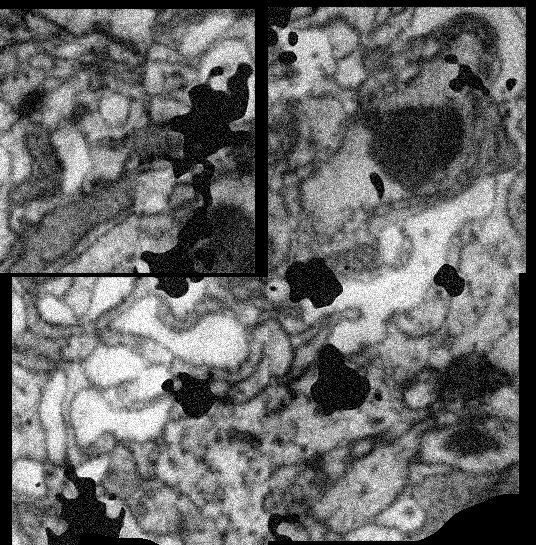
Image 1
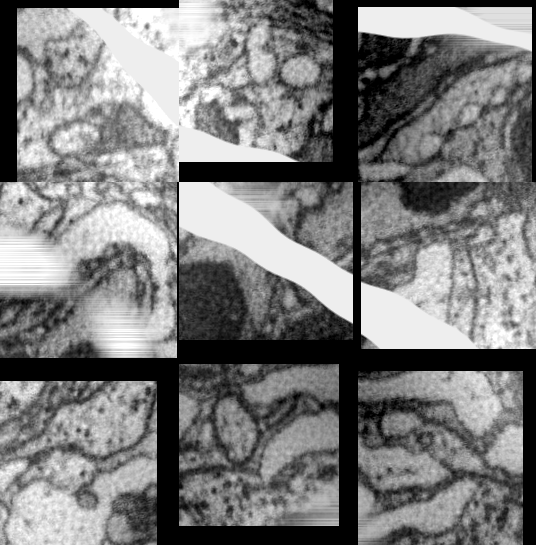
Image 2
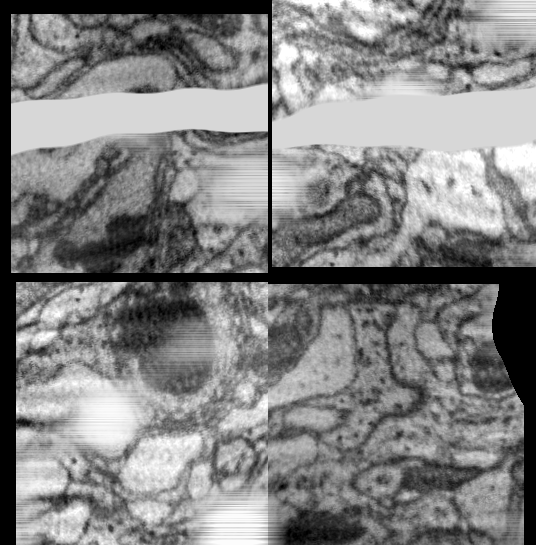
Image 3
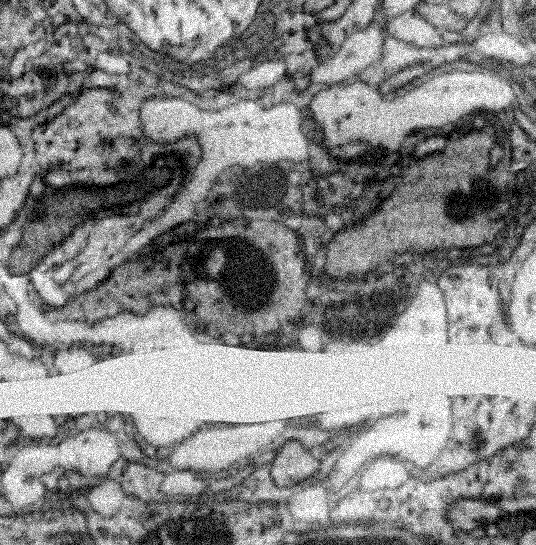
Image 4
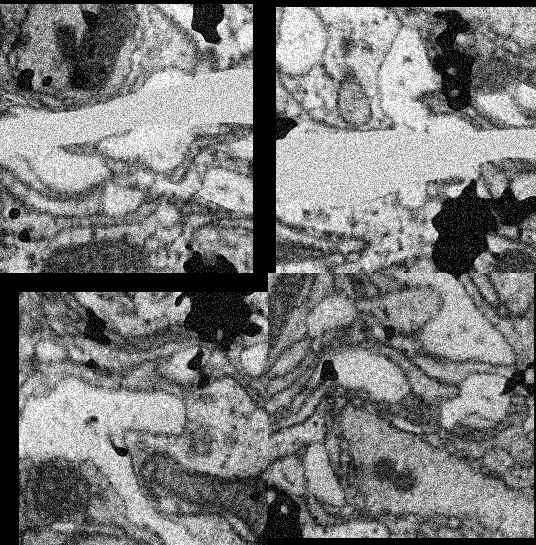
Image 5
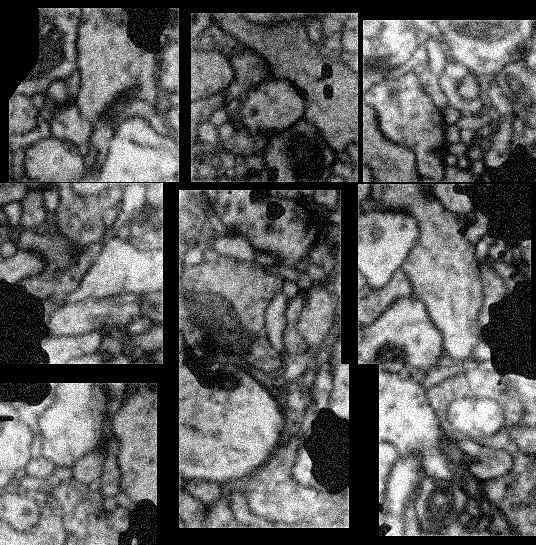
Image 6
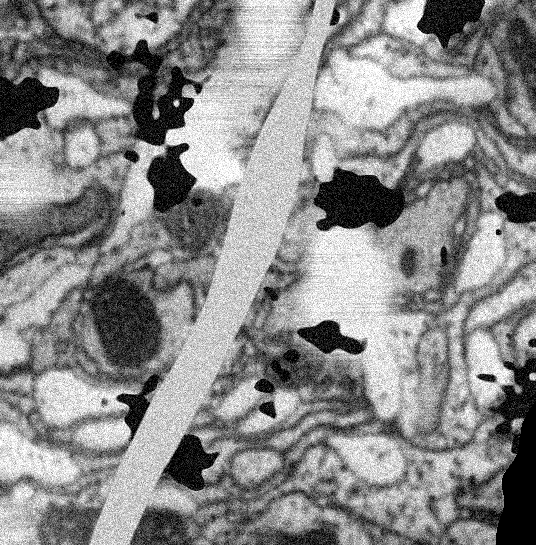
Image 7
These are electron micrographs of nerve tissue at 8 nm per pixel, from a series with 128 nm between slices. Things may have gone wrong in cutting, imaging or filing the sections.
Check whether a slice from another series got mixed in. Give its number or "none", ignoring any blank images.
6

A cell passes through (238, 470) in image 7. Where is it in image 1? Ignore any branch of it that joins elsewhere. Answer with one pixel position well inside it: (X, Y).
(268, 345)

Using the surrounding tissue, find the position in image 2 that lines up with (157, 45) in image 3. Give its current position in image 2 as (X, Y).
(144, 216)

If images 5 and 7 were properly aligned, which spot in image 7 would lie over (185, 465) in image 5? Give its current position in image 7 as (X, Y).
(76, 188)

